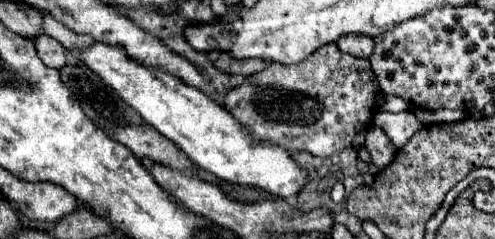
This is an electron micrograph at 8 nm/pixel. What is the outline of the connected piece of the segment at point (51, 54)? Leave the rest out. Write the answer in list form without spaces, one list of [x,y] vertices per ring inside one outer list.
[[[40,34],[40,36],[34,36],[32,42],[34,42],[34,48],[36,48],[40,60],[46,66],[50,66],[50,68],[62,68],[66,64],[66,48],[58,40]]]

